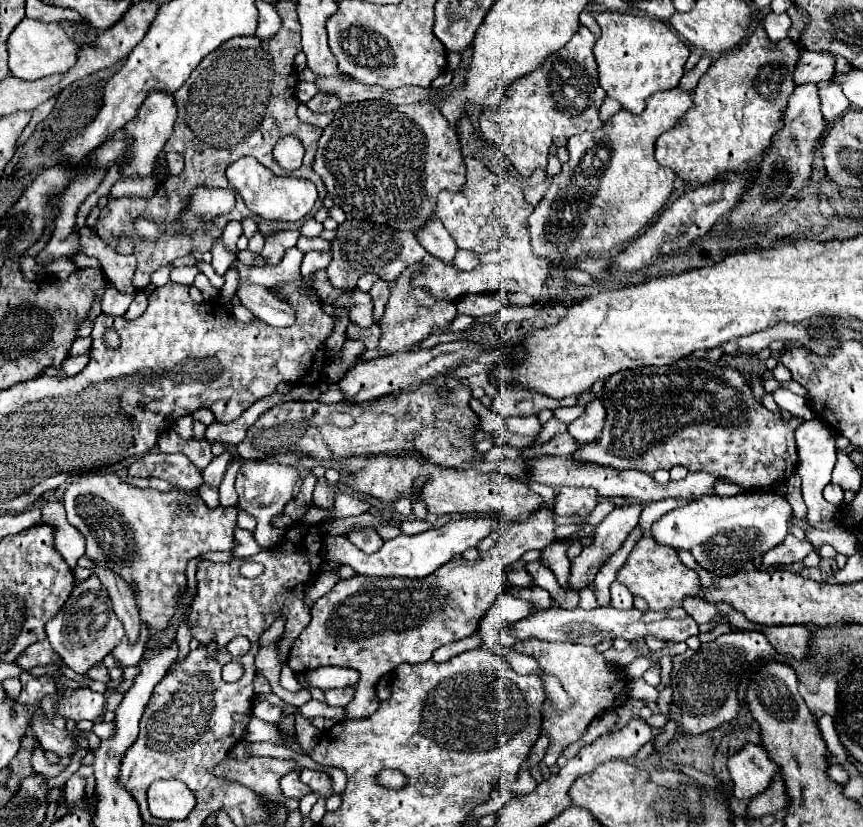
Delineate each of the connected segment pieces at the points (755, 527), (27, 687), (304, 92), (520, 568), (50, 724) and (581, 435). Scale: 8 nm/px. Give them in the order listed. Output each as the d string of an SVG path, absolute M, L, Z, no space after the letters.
M746 491L734 497L708 495L696 501L690 501L652 525L652 537L668 547L682 547L690 551L696 563L716 575L730 575L756 553L766 553L776 547L788 535L788 519L792 517L792 507L788 495L774 491Z
M28 671L20 675L20 681L22 681L22 691L18 701L24 705L38 705L44 695L52 695L58 689L50 677L36 677Z
M298 83L298 91L296 91L296 95L298 95L298 99L302 101L302 103L306 103L314 93L316 93L318 89L316 89L316 85L314 83Z
M518 561L512 567L508 567L506 575L508 575L508 581L514 585L520 585L520 587L532 587L534 585L534 577L526 571L524 561Z
M54 717L54 719L34 719L32 721L32 729L40 741L40 745L44 747L44 751L52 751L56 753L60 759L64 757L72 757L78 749L76 741L72 739L72 735L66 729L66 721L62 717Z
M596 397L586 405L584 413L568 425L568 433L582 445L596 441L596 437L600 437L598 435L600 429L604 427L604 417L606 417L604 405L602 405L600 397Z

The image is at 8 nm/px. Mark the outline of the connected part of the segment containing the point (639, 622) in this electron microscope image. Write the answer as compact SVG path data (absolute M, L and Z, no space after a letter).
M596 607L596 609L544 609L534 613L532 617L520 619L512 635L516 639L542 639L542 641L570 641L570 643L580 643L580 645L598 645L602 641L610 641L616 637L622 637L626 641L636 641L636 639L646 639L648 635L676 643L676 641L686 641L690 635L698 635L698 625L696 621L682 609L682 607L672 607L664 611L640 611L636 607L632 609L616 609L616 607Z

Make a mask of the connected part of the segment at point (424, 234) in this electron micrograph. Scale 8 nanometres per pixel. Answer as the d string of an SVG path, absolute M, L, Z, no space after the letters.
M434 217L432 221L426 223L426 227L422 231L418 231L418 241L420 245L432 253L434 257L442 259L444 263L452 263L454 259L454 253L458 251L456 243L452 241L450 233L444 229L444 225L440 223L438 217Z

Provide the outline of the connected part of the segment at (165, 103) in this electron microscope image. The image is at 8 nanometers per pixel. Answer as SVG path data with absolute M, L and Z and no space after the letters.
M150 93L144 99L144 109L138 109L138 115L124 127L134 137L134 143L128 149L128 153L132 153L132 159L122 169L124 177L134 179L134 177L146 177L146 175L152 173L156 157L158 157L158 153L162 151L166 139L172 133L174 121L176 121L174 97L168 97L168 93Z

